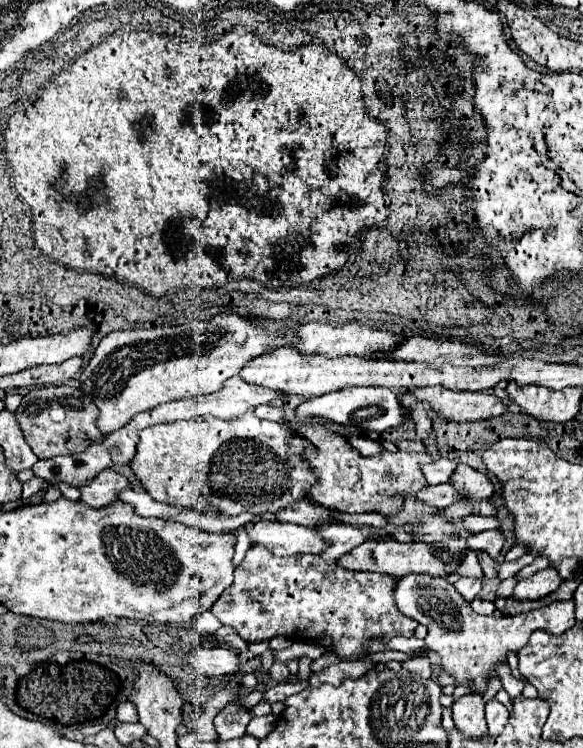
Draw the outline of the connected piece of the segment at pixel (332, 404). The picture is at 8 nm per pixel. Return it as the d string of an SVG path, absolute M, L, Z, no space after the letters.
M353 387L353 389L341 389L333 393L325 393L321 397L307 399L303 405L297 409L297 421L305 419L329 419L335 423L345 423L345 425L357 425L363 429L371 429L377 433L383 433L385 429L399 427L407 413L399 401L399 395L387 387Z

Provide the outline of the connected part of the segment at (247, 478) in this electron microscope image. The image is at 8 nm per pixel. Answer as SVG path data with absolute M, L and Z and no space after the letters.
M249 409L245 415L233 421L221 421L217 417L197 417L189 421L173 421L147 427L139 433L137 453L129 463L145 491L161 501L175 507L185 509L203 509L213 505L227 517L237 517L239 513L275 513L275 509L283 509L285 505L303 499L305 489L313 485L313 475L309 473L309 465L301 457L301 449L305 449L307 441L297 433L285 429L279 423L263 421Z

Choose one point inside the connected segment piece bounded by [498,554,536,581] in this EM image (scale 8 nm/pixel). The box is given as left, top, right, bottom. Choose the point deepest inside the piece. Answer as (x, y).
(507, 569)

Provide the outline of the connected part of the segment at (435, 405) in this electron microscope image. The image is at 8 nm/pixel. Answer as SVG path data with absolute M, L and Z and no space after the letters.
M423 387L413 389L413 393L419 401L429 401L435 413L445 415L447 419L453 419L457 423L489 419L493 415L503 415L509 411L503 401L489 393L459 393L445 387Z

